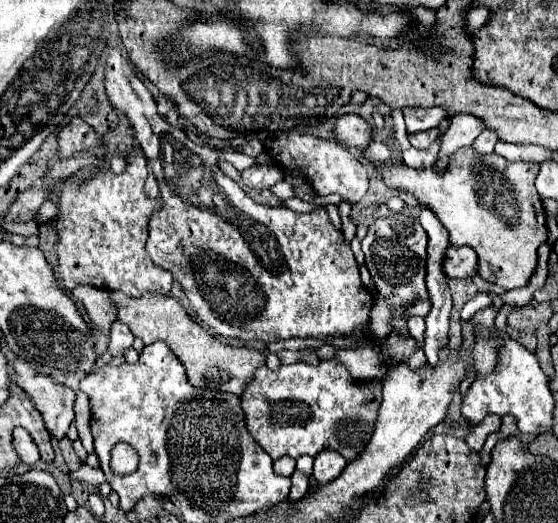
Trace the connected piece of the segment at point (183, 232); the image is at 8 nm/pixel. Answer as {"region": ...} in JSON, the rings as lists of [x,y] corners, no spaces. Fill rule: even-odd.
{"region":[[[120,49],[108,51],[106,93],[110,105],[122,111],[130,121],[160,187],[160,199],[164,201],[164,205],[150,217],[146,253],[154,265],[174,275],[202,325],[222,337],[264,343],[296,337],[332,343],[336,337],[354,335],[356,329],[368,329],[374,299],[360,281],[358,263],[350,251],[350,243],[344,239],[342,231],[330,223],[326,211],[294,213],[290,209],[272,209],[254,203],[236,181],[222,173],[218,167],[220,153],[216,149],[192,143],[182,129],[170,125],[158,115],[154,97],[134,75],[130,63],[120,55]]]}

